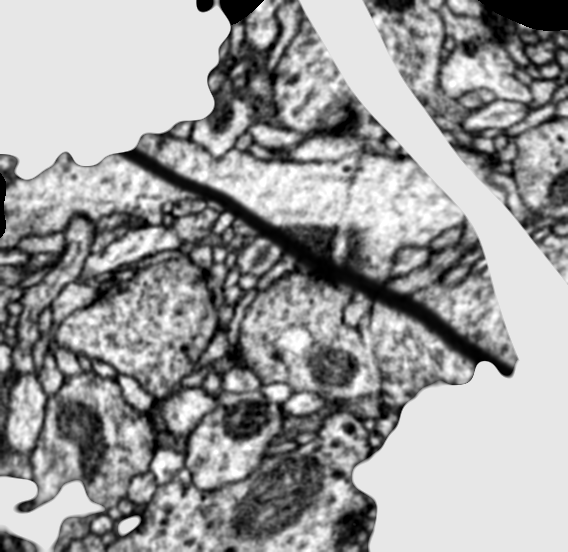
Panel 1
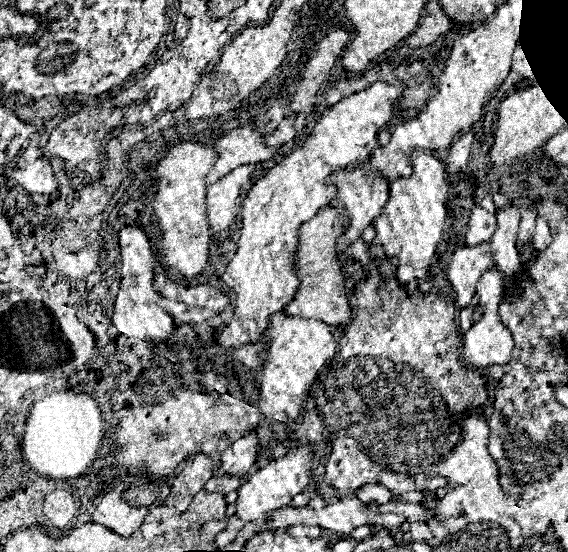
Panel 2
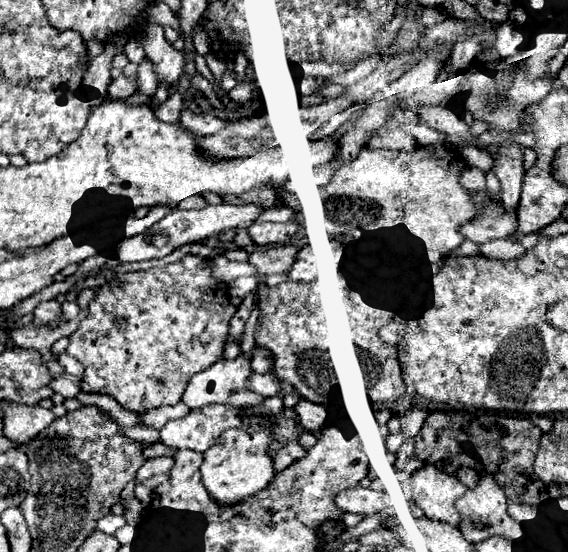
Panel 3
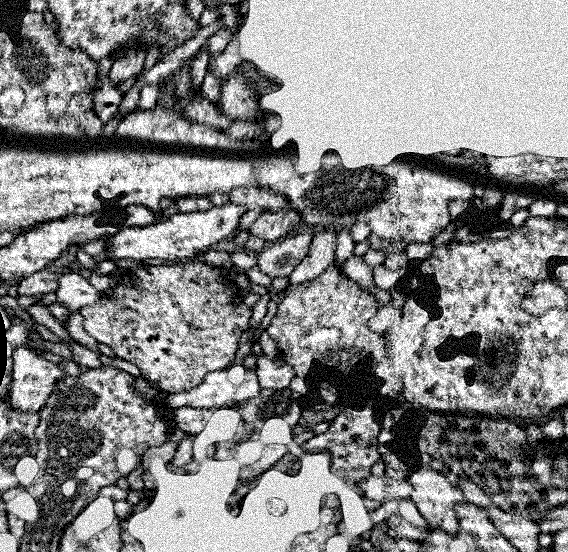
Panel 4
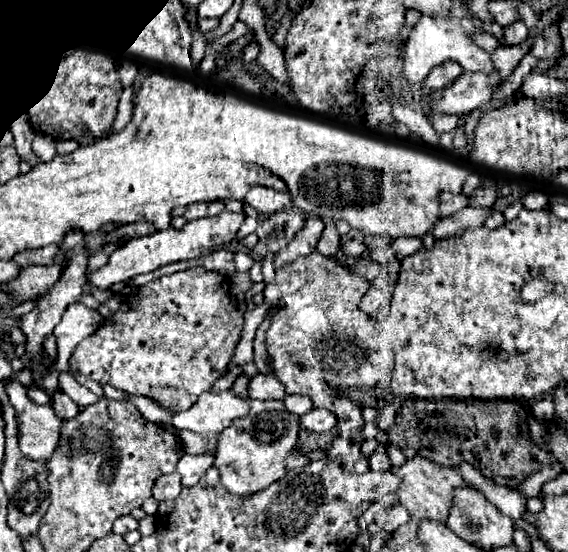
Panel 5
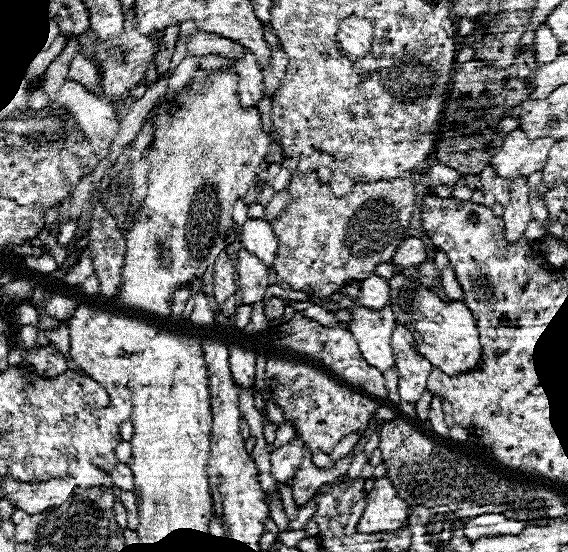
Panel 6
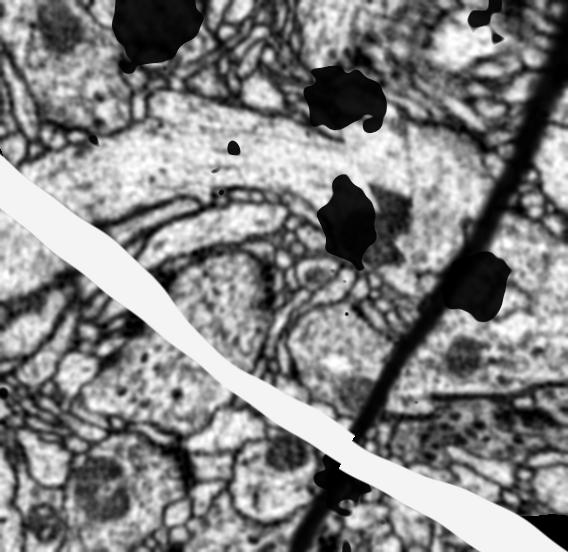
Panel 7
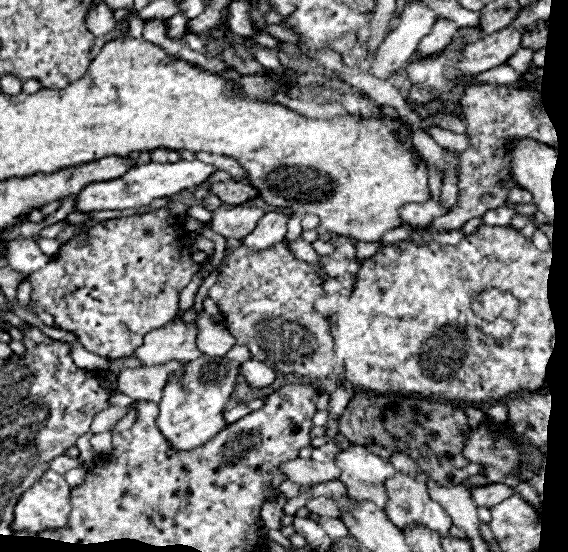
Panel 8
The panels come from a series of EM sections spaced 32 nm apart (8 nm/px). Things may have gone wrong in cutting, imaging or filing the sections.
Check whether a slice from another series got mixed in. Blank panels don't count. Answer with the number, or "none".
2

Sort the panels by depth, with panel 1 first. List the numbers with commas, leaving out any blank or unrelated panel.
1, 5, 7, 4, 8, 6, 3

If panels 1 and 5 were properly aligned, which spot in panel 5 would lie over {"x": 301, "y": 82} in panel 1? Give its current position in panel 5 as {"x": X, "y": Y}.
{"x": 309, "y": 57}

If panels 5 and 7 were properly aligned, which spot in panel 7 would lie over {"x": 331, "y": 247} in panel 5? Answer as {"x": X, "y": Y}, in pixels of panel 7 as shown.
{"x": 359, "y": 300}

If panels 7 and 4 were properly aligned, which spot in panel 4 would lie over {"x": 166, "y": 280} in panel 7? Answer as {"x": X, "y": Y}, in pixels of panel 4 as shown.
{"x": 129, "y": 273}

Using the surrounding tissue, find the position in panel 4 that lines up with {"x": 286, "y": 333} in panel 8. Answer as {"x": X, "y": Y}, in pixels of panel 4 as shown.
{"x": 343, "y": 359}

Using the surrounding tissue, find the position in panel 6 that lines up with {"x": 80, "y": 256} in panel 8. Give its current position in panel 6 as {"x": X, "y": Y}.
{"x": 298, "y": 392}

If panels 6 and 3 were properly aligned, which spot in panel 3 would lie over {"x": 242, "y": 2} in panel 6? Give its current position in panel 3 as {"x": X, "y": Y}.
{"x": 559, "y": 208}

